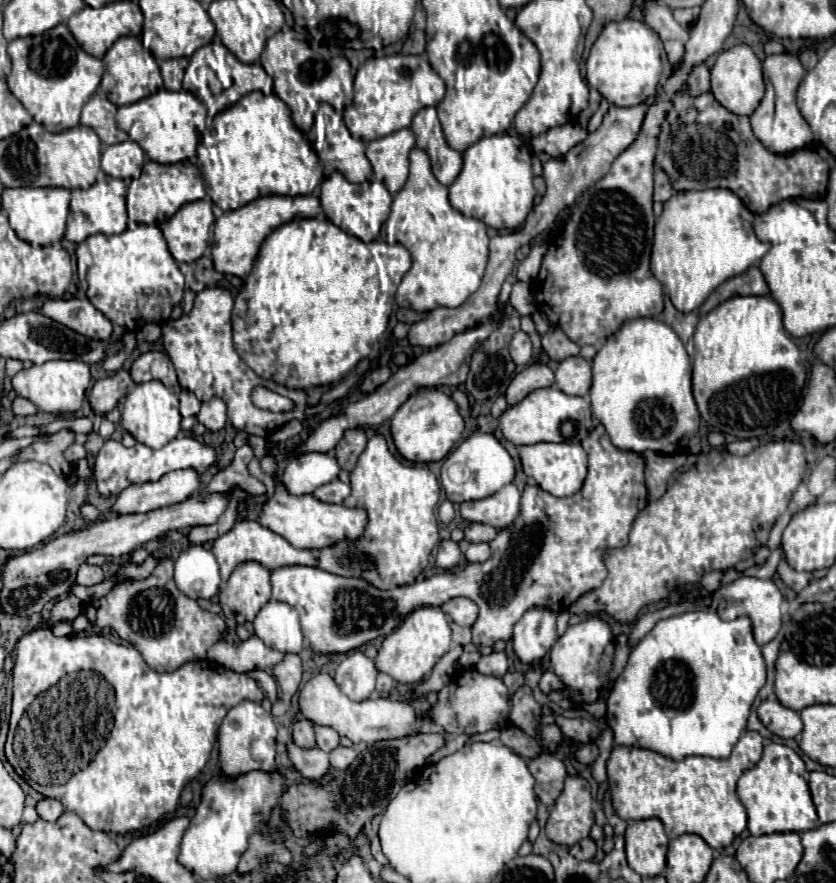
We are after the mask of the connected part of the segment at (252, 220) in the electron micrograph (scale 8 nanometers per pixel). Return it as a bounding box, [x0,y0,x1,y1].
[213,195,321,277]

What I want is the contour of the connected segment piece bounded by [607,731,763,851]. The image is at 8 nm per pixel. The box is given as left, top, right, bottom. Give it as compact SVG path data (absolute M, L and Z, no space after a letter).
M745 731L737 745L733 747L733 753L729 759L711 759L711 757L685 757L681 761L673 761L669 757L663 757L661 753L649 751L649 749L637 749L637 747L625 747L617 745L611 751L611 757L607 761L607 781L611 791L613 809L617 815L625 821L631 819L651 819L657 817L663 821L667 837L677 839L685 833L695 833L707 841L713 849L723 849L733 843L735 837L739 837L747 827L747 813L737 797L737 779L743 771L755 767L763 753L763 737L757 731Z

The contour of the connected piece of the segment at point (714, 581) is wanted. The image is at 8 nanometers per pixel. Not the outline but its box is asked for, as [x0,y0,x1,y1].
[701,571,723,593]

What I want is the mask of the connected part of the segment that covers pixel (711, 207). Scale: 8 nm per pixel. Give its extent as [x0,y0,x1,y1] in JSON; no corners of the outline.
[651,191,767,313]

